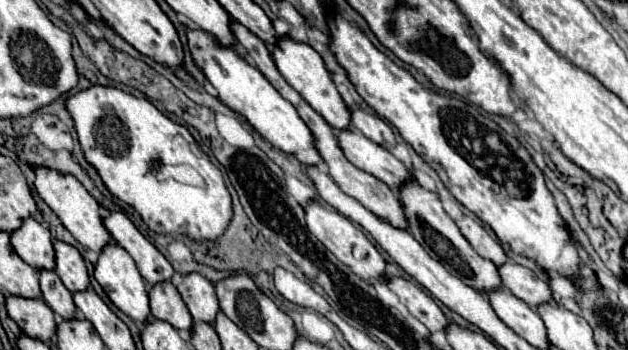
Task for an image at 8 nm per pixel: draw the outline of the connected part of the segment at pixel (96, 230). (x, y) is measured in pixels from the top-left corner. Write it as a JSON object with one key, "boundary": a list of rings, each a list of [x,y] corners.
{"boundary":[[[34,167],[34,187],[36,193],[44,199],[44,203],[58,215],[62,225],[74,235],[74,239],[84,247],[100,253],[100,249],[112,239],[106,227],[102,225],[102,217],[98,213],[98,201],[82,187],[82,183],[70,175],[70,173],[60,173],[48,167]]]}

